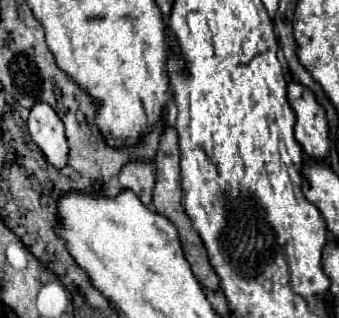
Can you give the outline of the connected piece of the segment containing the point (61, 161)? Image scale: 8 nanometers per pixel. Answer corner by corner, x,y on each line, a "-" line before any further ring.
35,103
31,107
27,125
31,131
31,139
45,153
47,161
57,169
63,169
67,165
69,145
65,139
63,121
55,113
55,109
49,103

